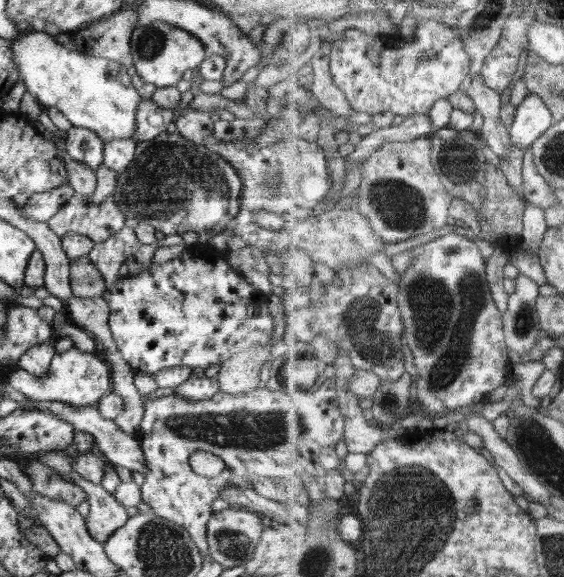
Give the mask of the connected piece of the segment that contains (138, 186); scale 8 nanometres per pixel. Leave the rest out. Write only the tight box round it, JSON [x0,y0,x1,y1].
[111,133,243,241]

